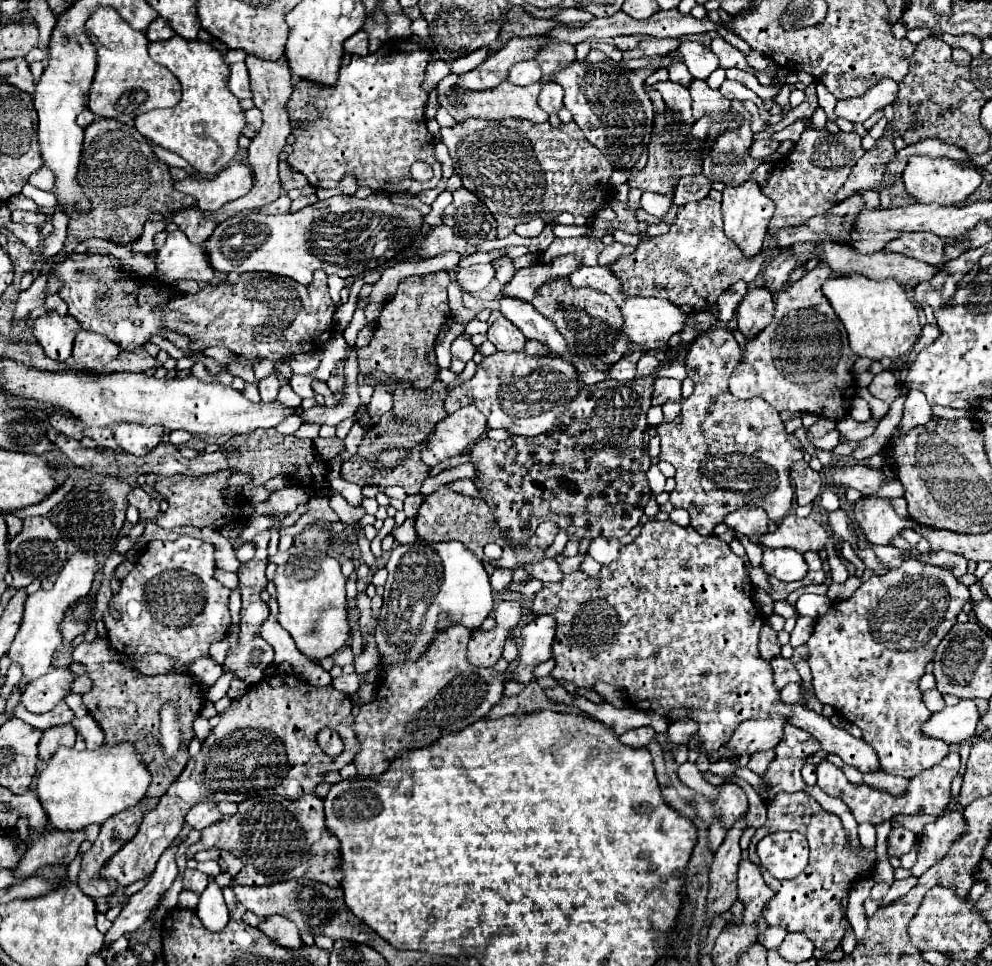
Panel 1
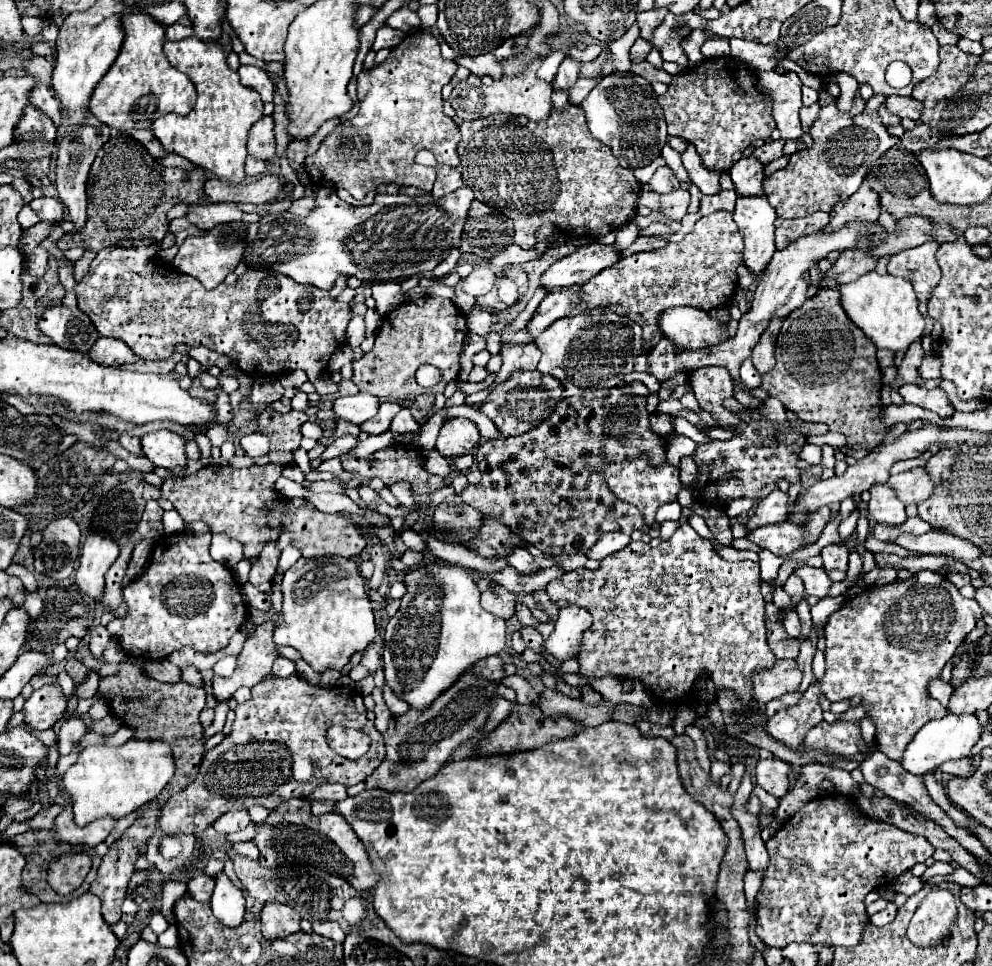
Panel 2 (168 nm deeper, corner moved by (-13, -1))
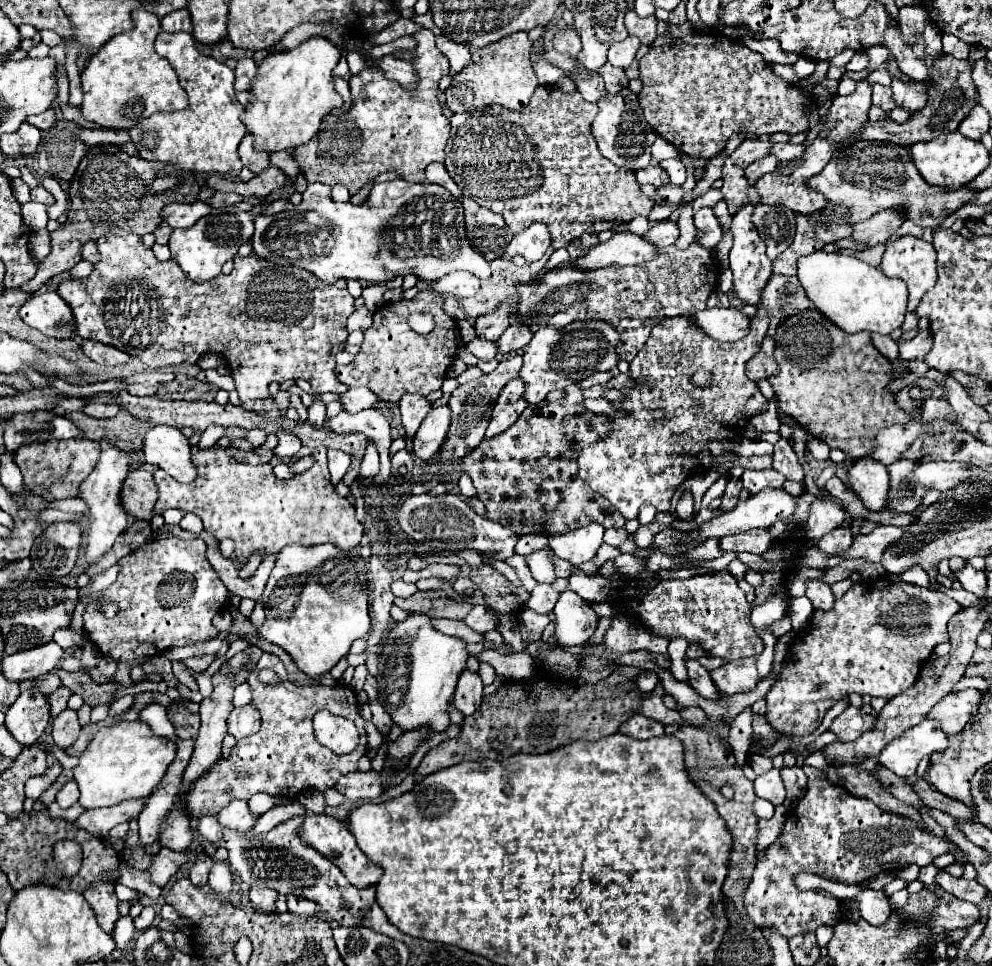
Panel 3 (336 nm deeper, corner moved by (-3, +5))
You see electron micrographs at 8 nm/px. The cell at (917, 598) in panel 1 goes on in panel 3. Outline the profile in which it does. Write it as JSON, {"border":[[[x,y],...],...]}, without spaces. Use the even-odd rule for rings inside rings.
{"border":[[[816,578],[806,582],[806,596],[814,608],[822,610],[814,610],[804,636],[794,640],[790,666],[782,670],[780,680],[766,694],[768,724],[794,738],[812,734],[822,724],[830,704],[850,692],[870,694],[886,702],[906,692],[934,646],[948,642],[946,624],[962,610],[962,604],[936,588],[892,580],[872,580],[870,586],[854,584],[834,602],[830,586]]]}

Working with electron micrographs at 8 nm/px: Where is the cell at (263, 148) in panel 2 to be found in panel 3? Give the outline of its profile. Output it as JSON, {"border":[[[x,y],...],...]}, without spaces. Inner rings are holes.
{"border":[[[246,134],[238,148],[240,160],[246,168],[250,168],[254,174],[260,174],[264,168],[268,168],[268,152],[256,152],[254,148],[254,136]]]}

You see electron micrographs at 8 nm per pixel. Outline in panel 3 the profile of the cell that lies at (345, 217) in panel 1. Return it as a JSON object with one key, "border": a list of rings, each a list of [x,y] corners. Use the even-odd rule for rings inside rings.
{"border":[[[396,178],[392,182],[374,184],[364,204],[352,204],[334,202],[330,198],[330,186],[316,182],[308,184],[302,202],[294,210],[272,216],[258,214],[254,218],[254,228],[256,230],[250,244],[256,256],[282,266],[308,270],[324,284],[334,284],[338,278],[388,282],[406,274],[416,274],[426,282],[434,282],[458,270],[466,270],[476,278],[490,278],[490,266],[486,258],[474,252],[466,240],[462,202],[454,198],[444,186],[436,184],[410,184],[402,178]]]}

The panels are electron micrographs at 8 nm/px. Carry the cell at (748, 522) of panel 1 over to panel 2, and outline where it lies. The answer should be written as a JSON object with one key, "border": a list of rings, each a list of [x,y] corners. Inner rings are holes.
{"border":[[[780,488],[774,490],[774,494],[768,494],[766,498],[762,498],[762,502],[756,504],[756,514],[748,520],[748,530],[784,522],[788,518],[786,506],[788,506],[788,492],[782,492]]]}

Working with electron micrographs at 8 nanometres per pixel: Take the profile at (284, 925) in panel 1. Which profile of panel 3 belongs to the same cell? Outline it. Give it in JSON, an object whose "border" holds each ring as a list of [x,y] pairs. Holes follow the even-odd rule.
{"border":[[[250,888],[250,902],[254,904],[254,908],[258,912],[266,912],[266,914],[276,914],[276,900],[278,894],[272,892],[270,888]]]}

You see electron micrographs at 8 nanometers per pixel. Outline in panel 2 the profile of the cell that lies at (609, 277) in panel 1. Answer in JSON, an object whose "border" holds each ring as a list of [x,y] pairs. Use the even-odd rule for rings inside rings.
{"border":[[[580,284],[564,288],[560,292],[550,292],[538,306],[538,310],[534,312],[532,320],[526,326],[526,332],[530,334],[532,340],[538,338],[538,334],[542,330],[546,330],[554,320],[564,318],[576,304],[578,304],[578,292],[580,292]]]}

